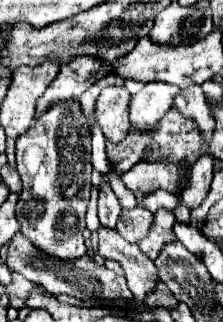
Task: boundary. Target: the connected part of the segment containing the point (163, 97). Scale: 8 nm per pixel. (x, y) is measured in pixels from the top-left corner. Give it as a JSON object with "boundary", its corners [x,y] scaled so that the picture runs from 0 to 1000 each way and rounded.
{"boundary":[[[722,252],[659,258],[587,307],[587,382],[614,401],[677,401],[776,332],[776,295],[794,270]]]}

